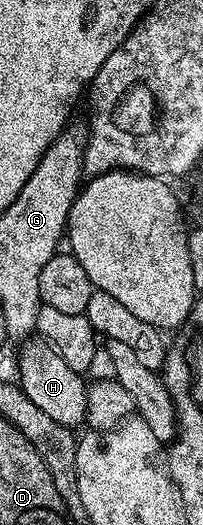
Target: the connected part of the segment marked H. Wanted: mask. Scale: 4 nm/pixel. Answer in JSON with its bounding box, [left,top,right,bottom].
[18,339,88,427]

